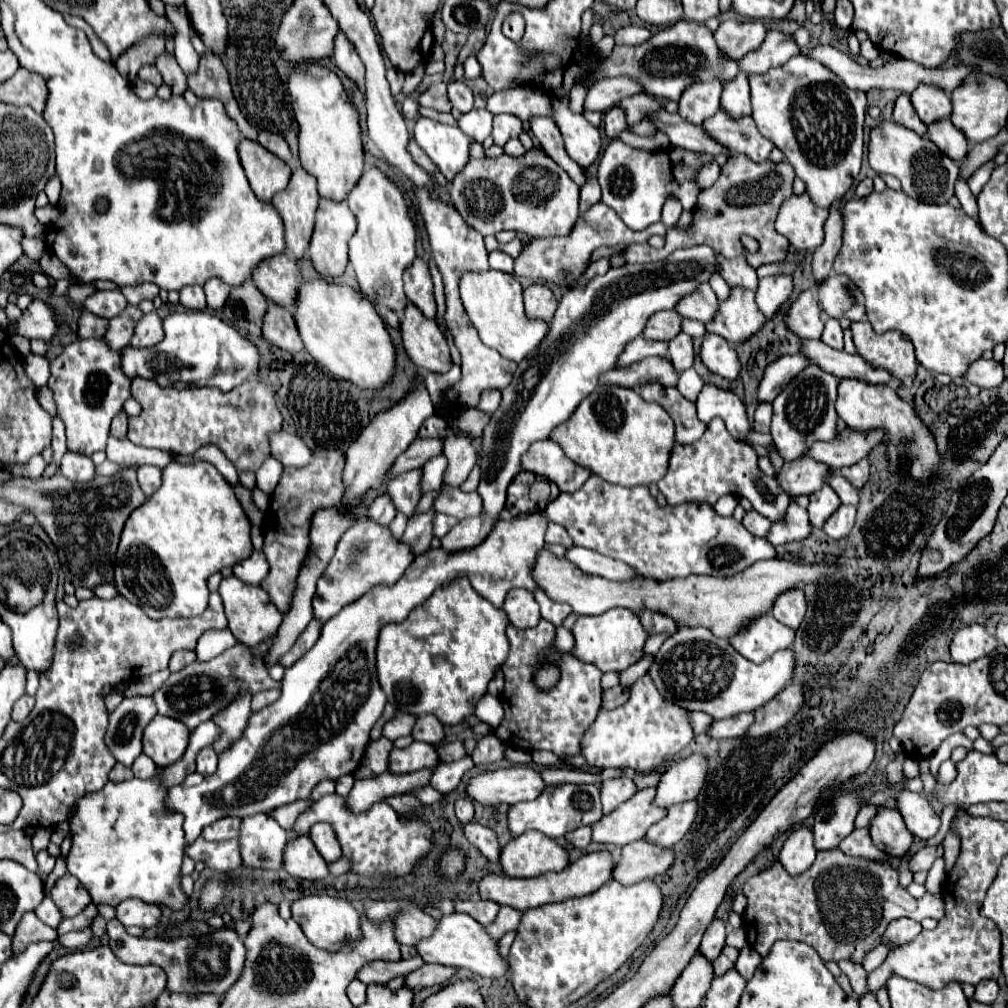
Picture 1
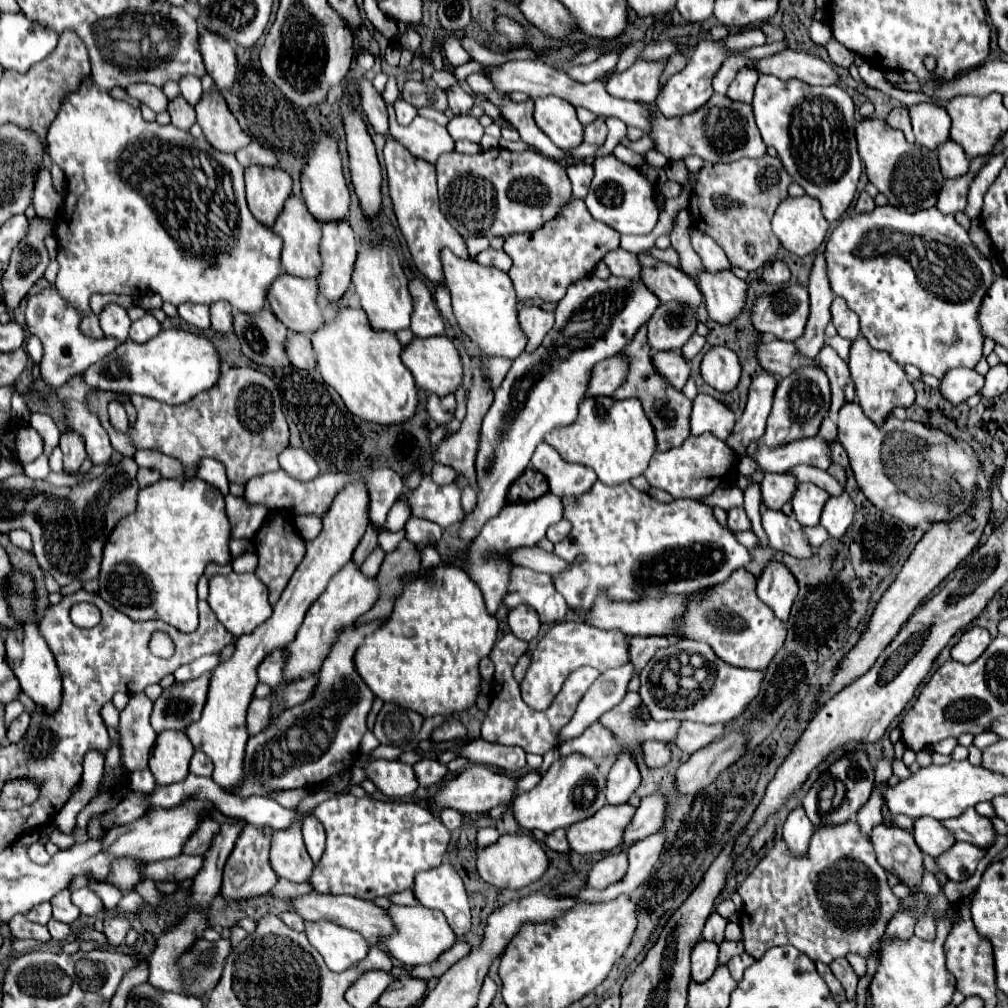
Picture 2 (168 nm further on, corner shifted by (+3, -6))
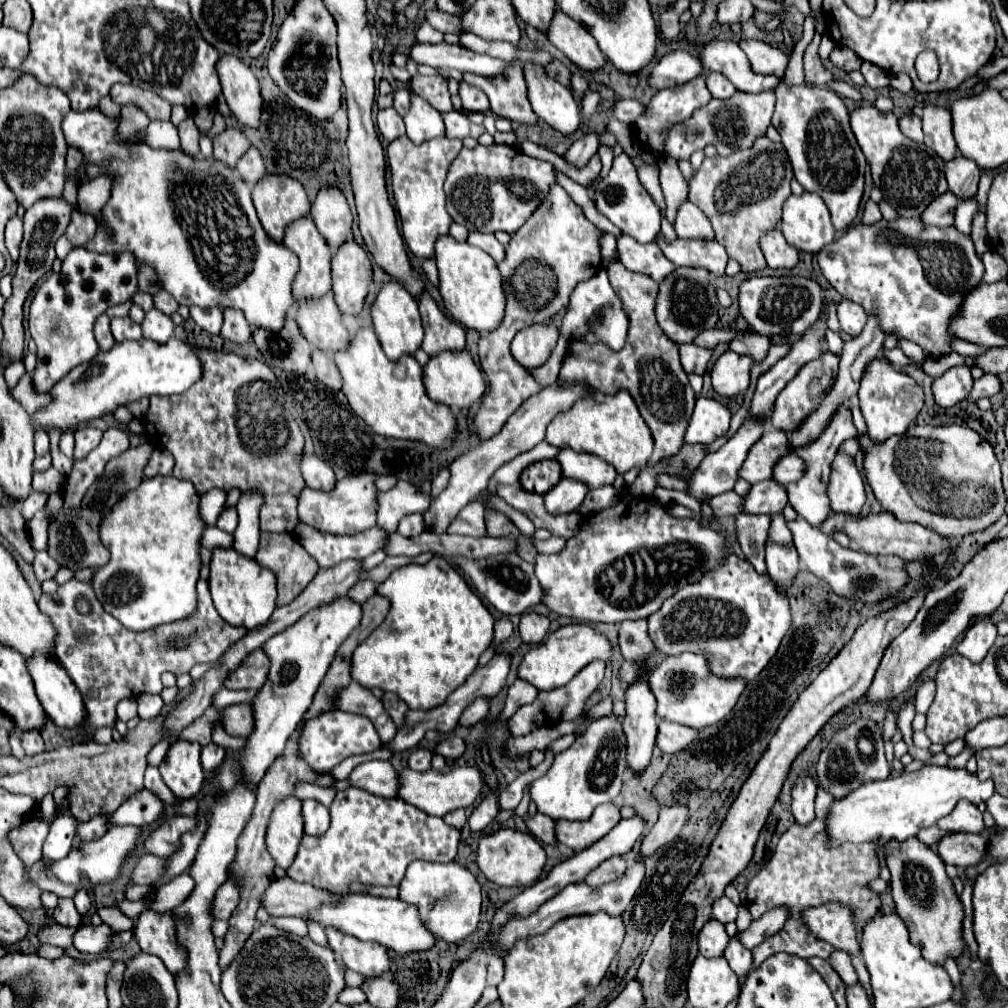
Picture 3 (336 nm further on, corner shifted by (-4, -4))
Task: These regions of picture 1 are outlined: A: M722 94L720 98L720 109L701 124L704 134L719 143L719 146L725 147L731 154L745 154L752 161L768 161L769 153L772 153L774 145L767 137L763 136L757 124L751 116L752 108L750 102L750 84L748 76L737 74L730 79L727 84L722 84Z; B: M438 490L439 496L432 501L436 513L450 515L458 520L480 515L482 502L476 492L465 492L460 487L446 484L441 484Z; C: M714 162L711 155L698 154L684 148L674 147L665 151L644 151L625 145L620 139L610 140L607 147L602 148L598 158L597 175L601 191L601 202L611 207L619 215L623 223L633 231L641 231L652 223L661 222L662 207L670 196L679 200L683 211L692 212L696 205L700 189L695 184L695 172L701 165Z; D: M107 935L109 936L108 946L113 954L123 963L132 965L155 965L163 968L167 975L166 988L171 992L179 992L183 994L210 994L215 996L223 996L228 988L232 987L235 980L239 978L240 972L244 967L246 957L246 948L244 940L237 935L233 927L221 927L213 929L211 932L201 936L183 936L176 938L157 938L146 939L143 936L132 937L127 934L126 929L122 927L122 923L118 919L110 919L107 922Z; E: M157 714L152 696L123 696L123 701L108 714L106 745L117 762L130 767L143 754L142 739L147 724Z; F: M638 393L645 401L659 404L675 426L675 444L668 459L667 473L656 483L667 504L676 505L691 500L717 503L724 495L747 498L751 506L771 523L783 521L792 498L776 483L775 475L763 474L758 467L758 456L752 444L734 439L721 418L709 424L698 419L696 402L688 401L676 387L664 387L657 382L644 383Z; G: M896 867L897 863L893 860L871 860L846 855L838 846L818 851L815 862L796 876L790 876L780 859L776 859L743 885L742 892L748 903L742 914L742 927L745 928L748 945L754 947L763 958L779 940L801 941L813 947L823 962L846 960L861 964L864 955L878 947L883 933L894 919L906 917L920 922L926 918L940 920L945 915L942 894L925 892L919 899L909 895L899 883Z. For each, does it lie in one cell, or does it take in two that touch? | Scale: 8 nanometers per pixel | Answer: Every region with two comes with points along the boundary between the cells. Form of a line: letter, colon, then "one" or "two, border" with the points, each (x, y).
A: two, border (720, 108), (722, 107), (732, 117), (750, 114)
B: one
C: one
D: one
E: one
F: two, border (706, 424), (702, 434), (693, 442), (689, 444), (676, 443)
G: one

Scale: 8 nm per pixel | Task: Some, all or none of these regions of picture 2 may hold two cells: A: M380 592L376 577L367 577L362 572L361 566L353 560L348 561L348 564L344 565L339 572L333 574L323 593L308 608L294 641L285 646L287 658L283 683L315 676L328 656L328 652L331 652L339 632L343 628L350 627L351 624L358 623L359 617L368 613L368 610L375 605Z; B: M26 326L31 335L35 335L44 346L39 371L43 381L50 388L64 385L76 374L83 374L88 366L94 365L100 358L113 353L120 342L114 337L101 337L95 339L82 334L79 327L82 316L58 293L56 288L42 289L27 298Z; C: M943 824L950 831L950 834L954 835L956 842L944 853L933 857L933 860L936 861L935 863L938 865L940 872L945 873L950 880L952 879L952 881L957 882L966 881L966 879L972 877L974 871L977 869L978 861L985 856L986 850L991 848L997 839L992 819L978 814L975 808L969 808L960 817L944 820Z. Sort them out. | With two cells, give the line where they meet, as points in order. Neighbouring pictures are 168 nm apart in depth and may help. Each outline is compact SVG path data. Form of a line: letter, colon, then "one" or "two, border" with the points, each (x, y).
A: one
B: one
C: two, border (956, 842), (971, 842), (985, 850)

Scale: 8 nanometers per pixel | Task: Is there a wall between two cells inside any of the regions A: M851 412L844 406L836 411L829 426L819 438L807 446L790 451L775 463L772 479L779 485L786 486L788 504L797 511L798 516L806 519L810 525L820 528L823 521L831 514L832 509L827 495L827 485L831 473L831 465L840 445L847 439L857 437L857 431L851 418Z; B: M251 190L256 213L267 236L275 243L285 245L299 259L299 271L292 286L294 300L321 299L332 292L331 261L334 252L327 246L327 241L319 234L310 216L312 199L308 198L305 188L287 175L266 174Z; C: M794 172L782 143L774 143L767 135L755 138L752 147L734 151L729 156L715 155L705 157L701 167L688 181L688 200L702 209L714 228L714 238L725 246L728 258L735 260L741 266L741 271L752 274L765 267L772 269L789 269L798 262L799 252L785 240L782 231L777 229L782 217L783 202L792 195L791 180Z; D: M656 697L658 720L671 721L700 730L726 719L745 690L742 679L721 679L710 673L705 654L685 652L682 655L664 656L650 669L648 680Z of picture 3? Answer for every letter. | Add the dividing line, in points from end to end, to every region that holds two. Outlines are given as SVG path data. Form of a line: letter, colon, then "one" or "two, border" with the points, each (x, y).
A: two, border (793, 451), (805, 466), (802, 474), (797, 479), (785, 485)
B: two, border (309, 216), (307, 215), (293, 221), (284, 230), (282, 243)
C: two, border (776, 228), (767, 229), (758, 238), (758, 247), (767, 265)
D: one

